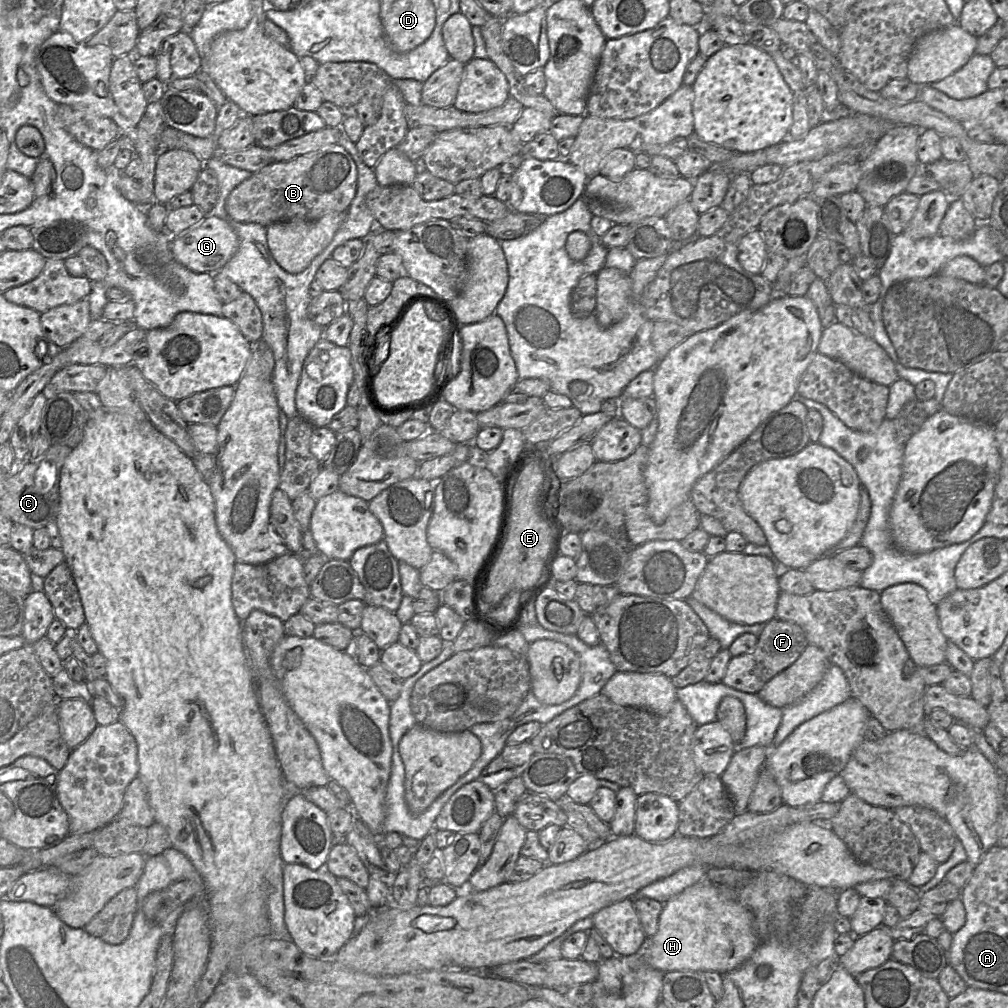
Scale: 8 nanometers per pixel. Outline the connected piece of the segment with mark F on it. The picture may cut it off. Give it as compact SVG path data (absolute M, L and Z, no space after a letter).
M775 617L765 624L753 651L730 659L722 682L733 689L757 694L769 680L790 667L808 644L805 632L798 624Z

